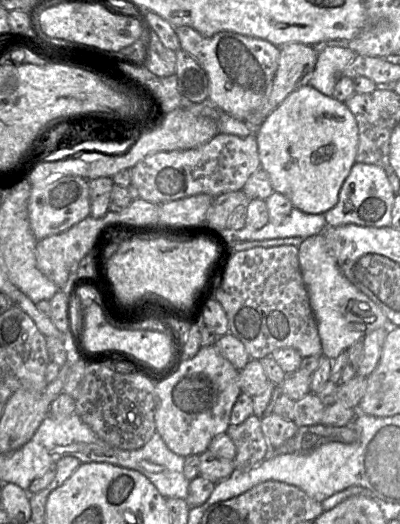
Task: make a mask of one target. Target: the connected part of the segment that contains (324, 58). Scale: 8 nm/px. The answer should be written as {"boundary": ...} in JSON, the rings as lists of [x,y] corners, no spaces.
{"boundary":[[[328,40],[313,47],[318,49],[318,57],[309,85],[327,96],[332,96],[342,71],[357,55],[348,48],[346,40]]]}

